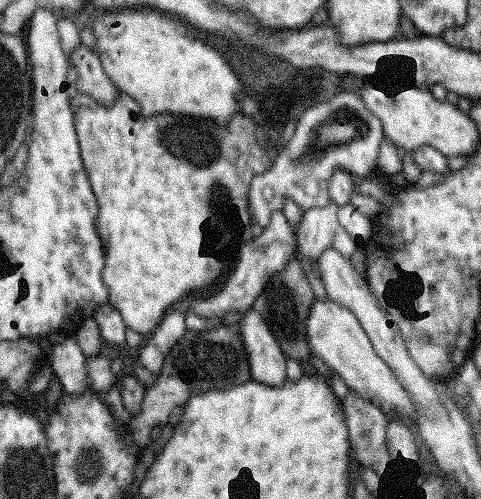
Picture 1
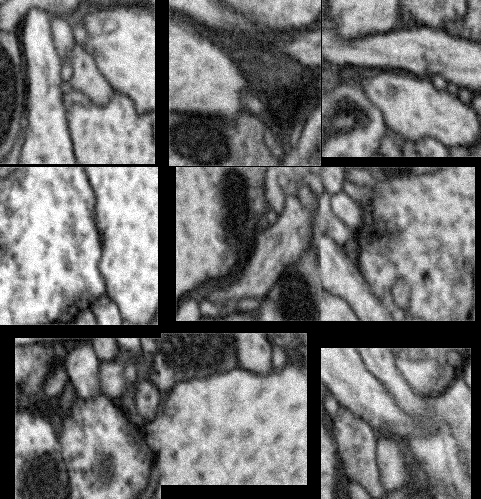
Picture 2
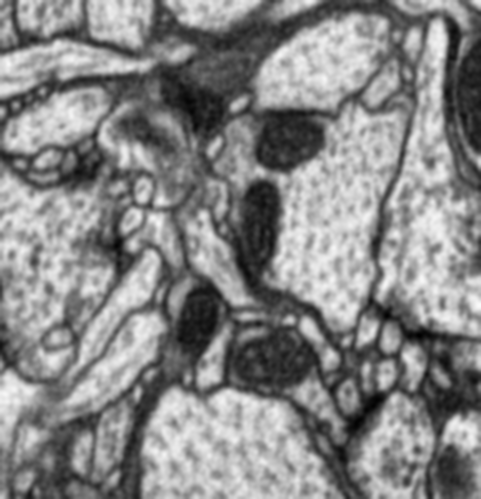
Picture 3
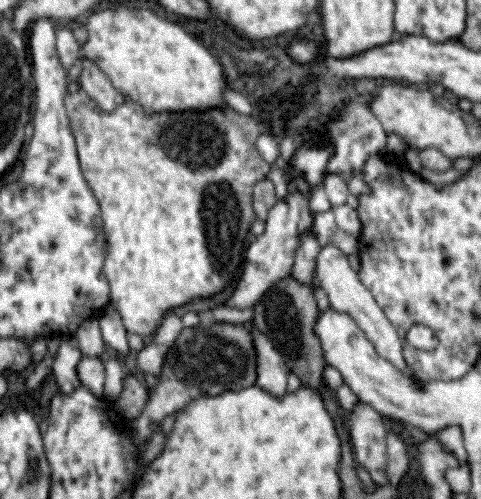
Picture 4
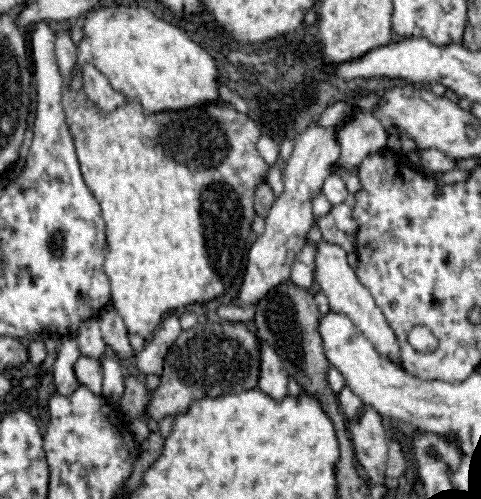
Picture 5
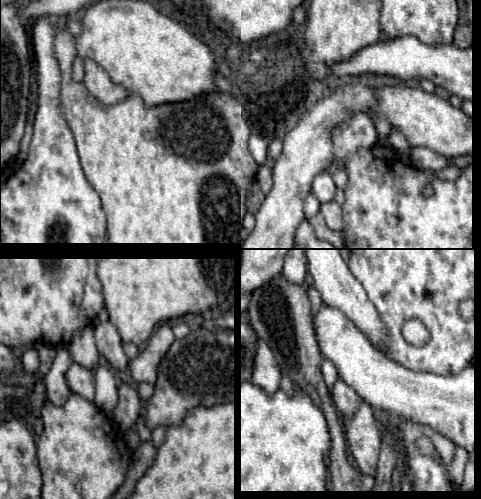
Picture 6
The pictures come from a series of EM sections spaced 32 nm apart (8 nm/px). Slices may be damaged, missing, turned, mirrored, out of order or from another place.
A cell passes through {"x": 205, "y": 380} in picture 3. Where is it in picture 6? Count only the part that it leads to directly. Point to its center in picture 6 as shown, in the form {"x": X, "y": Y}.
{"x": 268, "y": 376}

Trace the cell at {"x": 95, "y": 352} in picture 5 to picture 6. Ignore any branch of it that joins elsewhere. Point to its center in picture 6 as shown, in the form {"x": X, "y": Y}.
{"x": 82, "y": 349}

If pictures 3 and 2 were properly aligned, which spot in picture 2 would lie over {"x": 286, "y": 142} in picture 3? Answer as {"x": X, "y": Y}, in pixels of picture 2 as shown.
{"x": 202, "y": 141}

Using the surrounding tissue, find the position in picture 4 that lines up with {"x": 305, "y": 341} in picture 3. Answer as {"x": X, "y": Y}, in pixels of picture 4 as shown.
{"x": 175, "y": 341}

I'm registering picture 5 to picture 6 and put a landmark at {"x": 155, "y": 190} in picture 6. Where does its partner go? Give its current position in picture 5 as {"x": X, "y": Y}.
{"x": 155, "y": 197}

